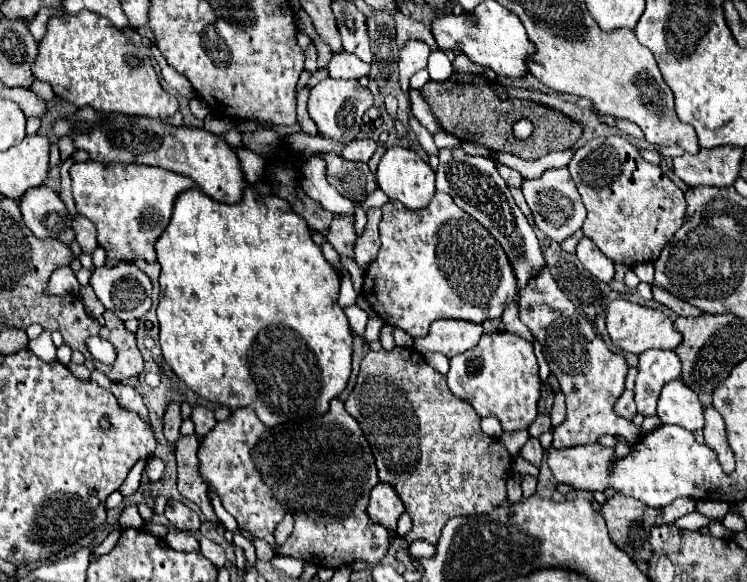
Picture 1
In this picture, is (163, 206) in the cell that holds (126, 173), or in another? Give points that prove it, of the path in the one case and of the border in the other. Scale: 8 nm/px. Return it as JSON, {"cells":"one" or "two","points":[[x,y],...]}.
{"cells":"one","points":[[147,185]]}

